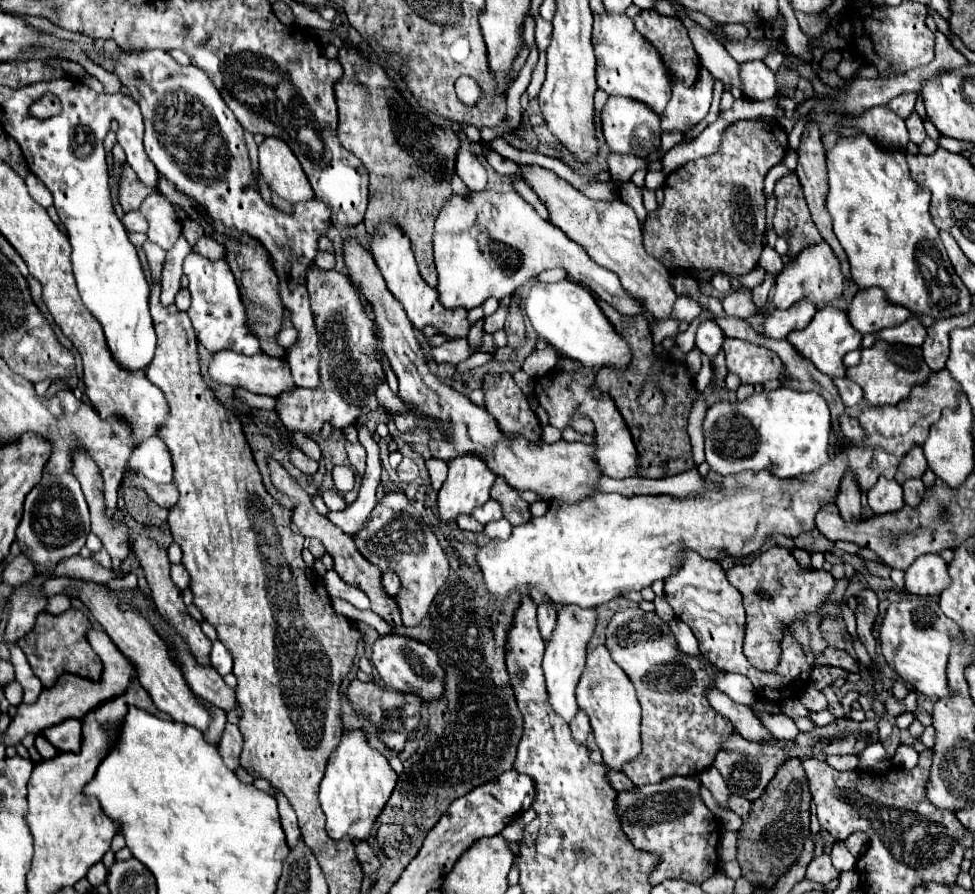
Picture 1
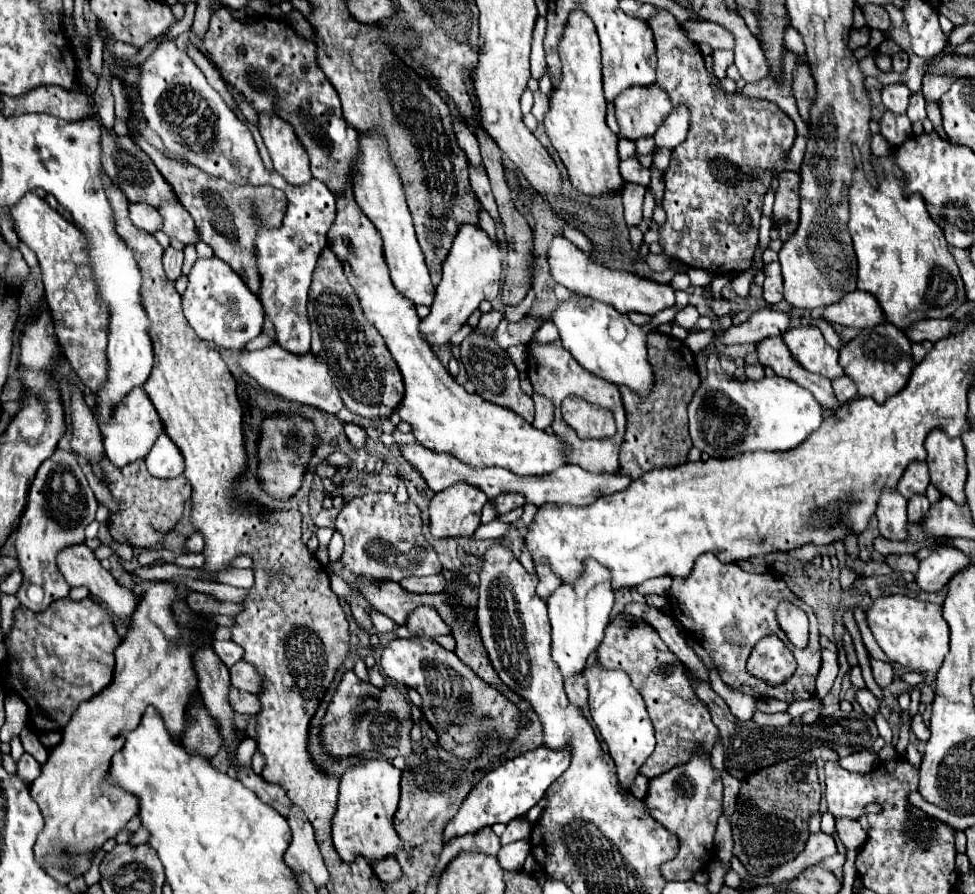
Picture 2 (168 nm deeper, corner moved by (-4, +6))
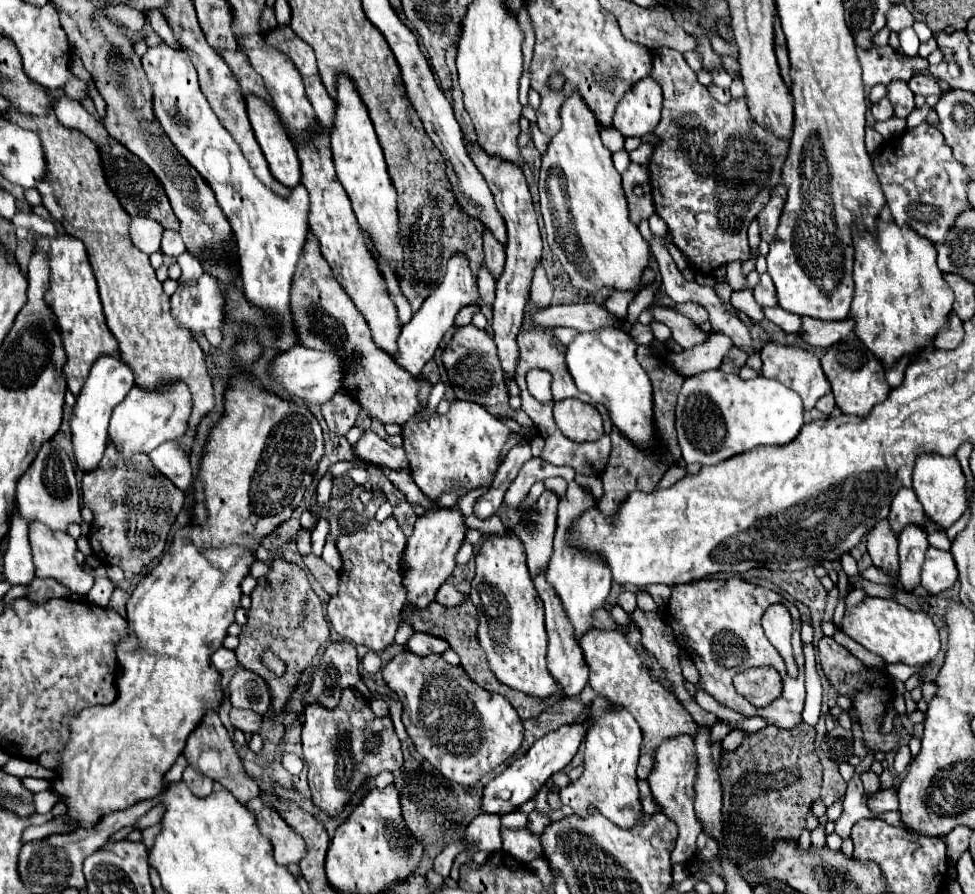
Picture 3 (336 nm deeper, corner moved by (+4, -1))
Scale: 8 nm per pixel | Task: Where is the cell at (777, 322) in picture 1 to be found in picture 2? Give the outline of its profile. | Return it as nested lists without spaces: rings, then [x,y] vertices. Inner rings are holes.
[[[761,309],[743,325],[733,325],[721,335],[723,345],[761,343],[767,337],[781,337],[791,325],[791,315],[777,309]]]

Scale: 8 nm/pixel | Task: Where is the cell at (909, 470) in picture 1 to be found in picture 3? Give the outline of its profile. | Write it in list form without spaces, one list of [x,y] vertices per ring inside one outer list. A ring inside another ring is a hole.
[[[901,488],[897,492],[887,520],[889,520],[891,530],[895,534],[901,534],[901,528],[909,526],[909,522],[917,522],[917,526],[921,526],[921,530],[925,530],[923,506],[921,506],[921,502],[917,500],[917,496],[911,488]]]

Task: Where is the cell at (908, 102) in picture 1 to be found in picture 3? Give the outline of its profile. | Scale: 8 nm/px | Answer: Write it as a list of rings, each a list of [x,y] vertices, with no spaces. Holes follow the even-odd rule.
[[[883,98],[881,102],[871,106],[871,112],[873,112],[875,120],[889,120],[893,116],[893,106],[891,106],[891,102],[887,98]]]

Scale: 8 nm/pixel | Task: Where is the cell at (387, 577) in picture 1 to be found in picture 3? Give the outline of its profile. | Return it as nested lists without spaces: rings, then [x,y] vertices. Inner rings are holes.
[[[443,584],[437,592],[437,602],[443,604],[443,606],[449,606],[449,608],[455,608],[455,606],[461,606],[461,602],[465,602],[467,596],[461,594],[455,586],[451,584]]]

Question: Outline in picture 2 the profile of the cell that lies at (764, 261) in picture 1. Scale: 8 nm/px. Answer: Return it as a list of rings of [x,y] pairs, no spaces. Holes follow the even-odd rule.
[[[773,261],[763,267],[765,273],[765,285],[763,285],[763,299],[771,305],[779,303],[783,299],[783,277],[781,277],[781,265],[779,261]]]

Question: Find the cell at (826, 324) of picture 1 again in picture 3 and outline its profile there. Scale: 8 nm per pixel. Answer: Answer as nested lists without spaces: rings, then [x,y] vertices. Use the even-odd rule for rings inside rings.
[[[767,342],[763,348],[761,348],[761,360],[763,360],[763,372],[761,376],[763,378],[771,378],[771,380],[777,380],[781,382],[783,386],[791,388],[793,392],[797,392],[803,400],[803,406],[805,410],[811,410],[815,406],[815,402],[825,396],[831,386],[821,370],[821,364],[819,364],[819,358],[807,350],[801,350],[797,346],[781,346],[777,342]]]

